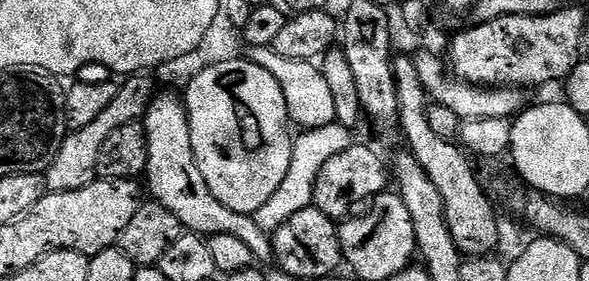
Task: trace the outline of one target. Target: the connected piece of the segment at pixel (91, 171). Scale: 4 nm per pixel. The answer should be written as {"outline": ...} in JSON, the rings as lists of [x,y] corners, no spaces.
{"outline":[[[132,75],[127,78],[128,82],[120,85],[118,95],[114,95],[104,110],[86,127],[74,129],[64,138],[58,155],[54,155],[54,163],[43,174],[45,186],[53,193],[62,191],[78,191],[90,183],[98,180],[96,168],[98,167],[98,154],[102,151],[102,143],[110,136],[110,131],[118,131],[118,127],[126,127],[126,123],[140,121],[144,112],[150,107],[152,98],[158,92],[158,86],[151,81],[148,75]]]}

